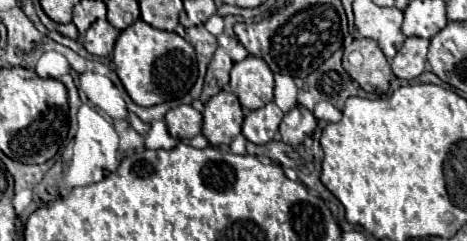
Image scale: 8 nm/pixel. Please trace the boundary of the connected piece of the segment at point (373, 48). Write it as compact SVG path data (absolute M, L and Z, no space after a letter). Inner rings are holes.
M359 37L349 47L345 47L343 69L367 93L383 95L389 91L391 67L373 39Z

